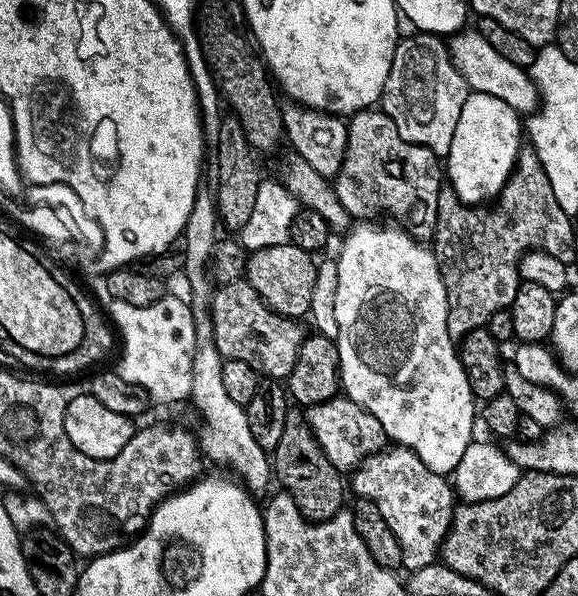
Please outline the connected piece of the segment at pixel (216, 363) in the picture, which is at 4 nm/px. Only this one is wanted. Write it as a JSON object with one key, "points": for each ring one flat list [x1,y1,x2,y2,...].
{"points":[[206,187,200,188,196,195,196,201,192,205,191,215,188,216,188,221,185,224,185,231,183,234,183,244,185,247,185,268,183,270,183,277,186,277,189,285,189,302,192,311,192,319,195,323,196,347,197,353,193,360,192,367,192,391,190,393,190,400,193,401,196,409,201,413,206,420,205,423,209,429,209,433,200,434,199,447,202,454,209,460,209,458,217,463,231,465,231,470,245,485,249,491,255,495,260,495,272,482,273,472,272,464,266,450,259,447,259,443,255,440,255,435,251,434,251,427,248,426,247,415,244,406,241,406,227,393,223,382,224,358,217,349,214,343,214,325,212,323,212,314,210,307,212,306,213,294,215,287,212,278,207,275,207,267,211,265,214,258,216,247,219,243,219,236,217,237,217,227,219,229,219,216,216,207,216,196,214,192]]}

